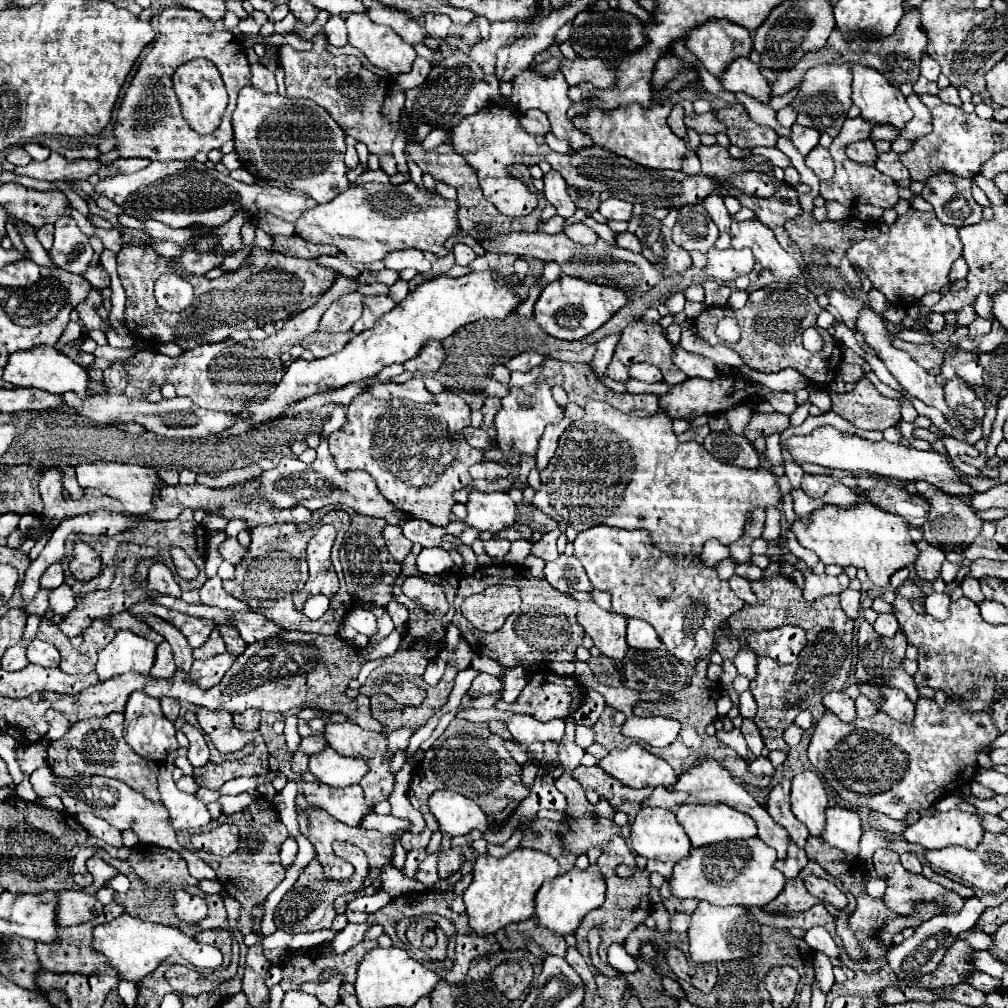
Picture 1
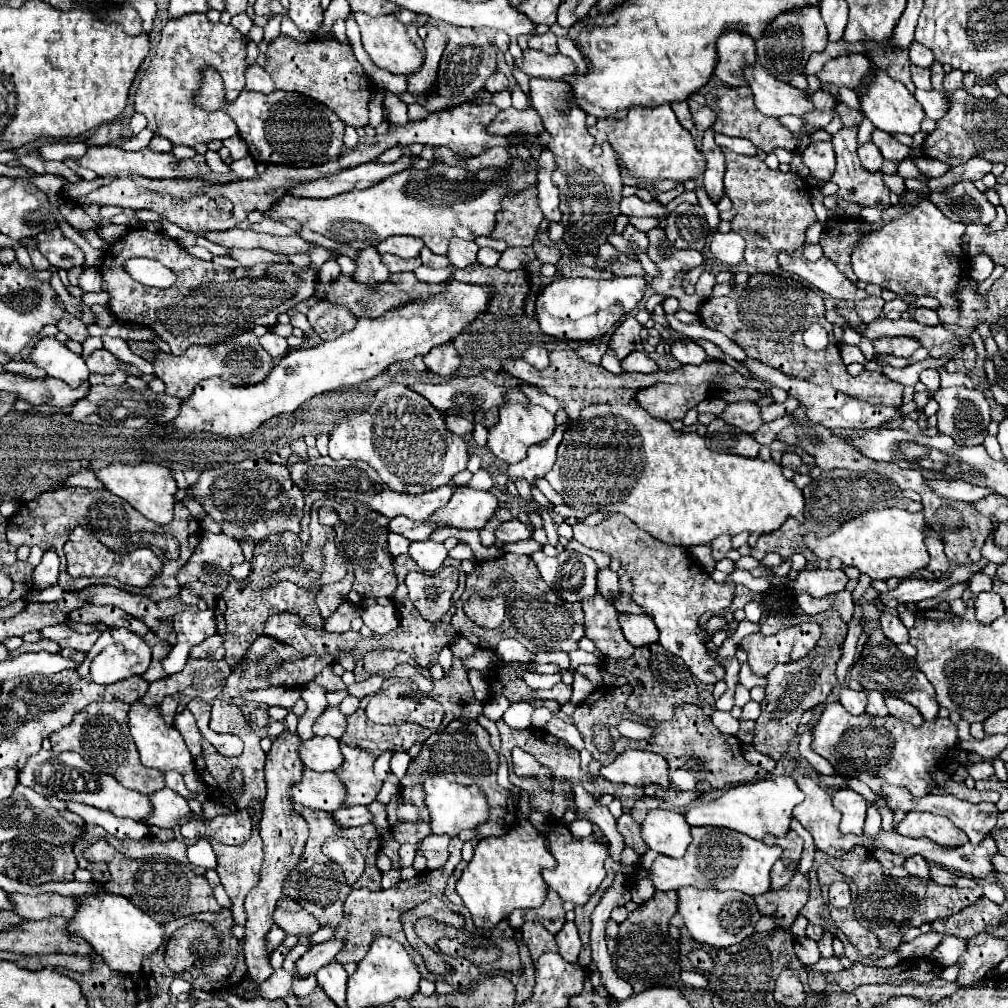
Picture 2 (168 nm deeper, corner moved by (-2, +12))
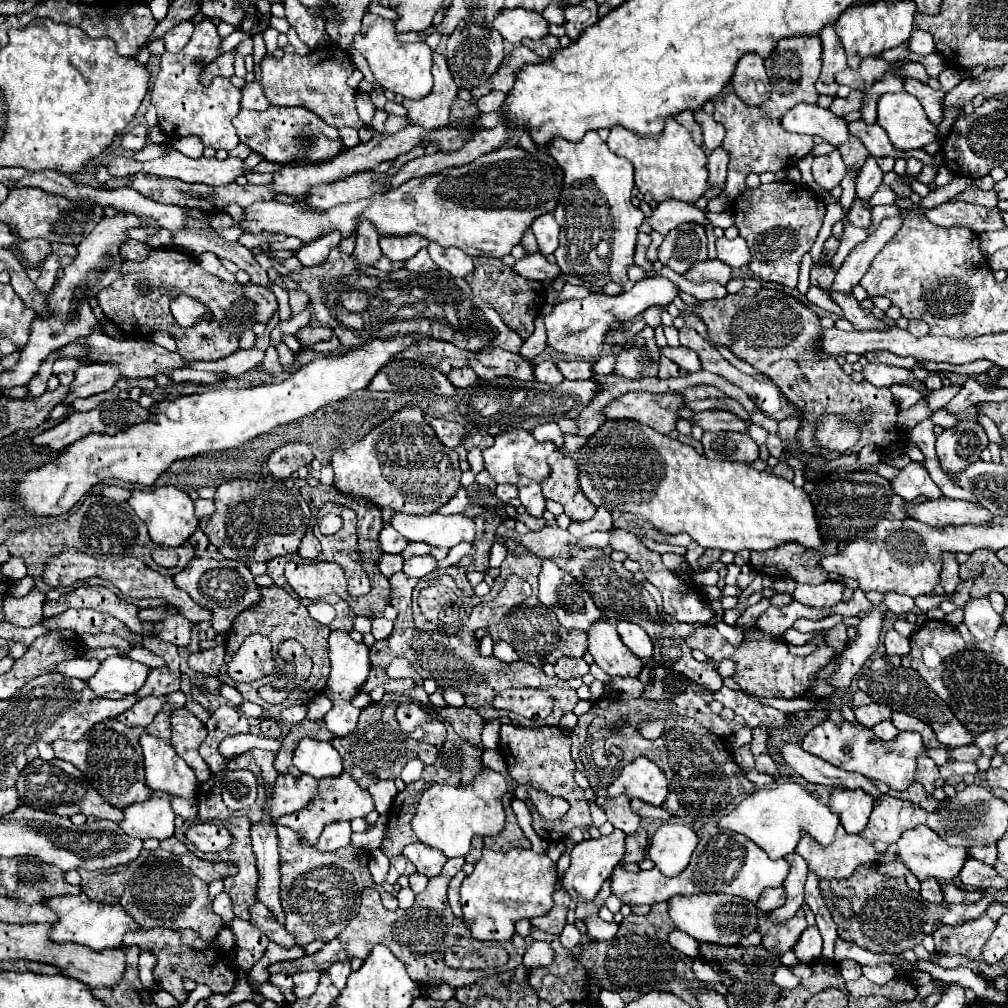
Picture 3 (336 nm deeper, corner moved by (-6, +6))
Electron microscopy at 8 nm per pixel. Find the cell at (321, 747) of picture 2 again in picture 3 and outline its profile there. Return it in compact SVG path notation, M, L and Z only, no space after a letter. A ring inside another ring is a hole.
M304 738L294 752L294 766L320 780L326 776L338 776L342 772L342 758L330 742Z

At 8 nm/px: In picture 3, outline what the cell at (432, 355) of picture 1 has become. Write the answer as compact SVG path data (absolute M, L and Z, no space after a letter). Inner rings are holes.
M468 366L450 370L450 372L446 374L446 378L448 378L448 380L452 382L452 386L456 386L456 388L466 388L466 386L470 386L470 384L478 382L478 378L476 378L474 370L472 370L472 368L468 368Z

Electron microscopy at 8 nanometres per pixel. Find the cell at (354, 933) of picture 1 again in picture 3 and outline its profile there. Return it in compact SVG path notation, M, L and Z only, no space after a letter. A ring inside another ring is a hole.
M308 970L308 972L296 972L294 978L294 994L298 998L308 998L312 992L316 992L318 980L320 980L322 970Z

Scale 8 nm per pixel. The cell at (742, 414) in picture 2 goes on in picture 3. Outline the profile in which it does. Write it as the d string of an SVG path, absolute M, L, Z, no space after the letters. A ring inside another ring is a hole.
M726 410L698 412L692 424L698 424L700 428L710 430L710 432L748 432L748 424L736 414L726 412Z

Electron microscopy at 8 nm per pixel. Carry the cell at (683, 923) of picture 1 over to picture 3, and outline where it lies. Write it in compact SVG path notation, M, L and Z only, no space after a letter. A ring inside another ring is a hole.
M678 929L670 933L668 942L674 949L678 950L678 952L690 958L694 958L699 954L699 943Z

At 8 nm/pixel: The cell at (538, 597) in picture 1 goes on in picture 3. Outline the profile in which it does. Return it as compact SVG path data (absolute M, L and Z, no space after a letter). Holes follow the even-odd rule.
M510 546L510 548L516 550L516 552L520 554L520 558L514 558L512 552L508 552L508 556L504 558L504 564L500 566L502 572L500 572L500 576L498 576L496 580L506 578L508 574L518 574L518 576L526 578L526 580L532 584L532 596L526 598L522 604L514 606L496 626L490 626L490 628L486 628L486 630L478 630L480 634L476 632L476 636L478 636L478 638L490 636L492 640L504 640L504 642L512 644L514 650L522 656L522 660L530 662L530 664L536 666L536 668L542 668L546 662L554 664L554 662L556 662L558 658L562 658L562 656L582 658L582 654L584 654L586 648L588 648L588 644L586 644L588 634L586 634L586 632L580 632L580 630L574 632L574 630L562 628L560 622L558 622L558 618L554 616L554 610L548 608L548 606L544 606L544 604L540 604L540 600L538 600L538 576L536 576L534 570L532 570L532 568L536 568L536 564L534 564L534 562L530 562L530 564L526 562L528 558L532 560L532 558L536 558L536 556L532 556L532 554L528 554L528 550L522 550L522 548L516 548L516 546Z

